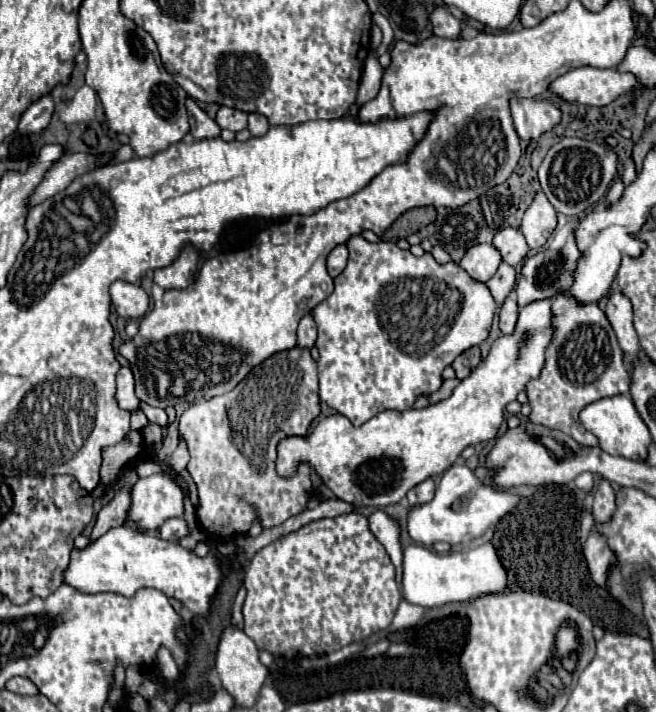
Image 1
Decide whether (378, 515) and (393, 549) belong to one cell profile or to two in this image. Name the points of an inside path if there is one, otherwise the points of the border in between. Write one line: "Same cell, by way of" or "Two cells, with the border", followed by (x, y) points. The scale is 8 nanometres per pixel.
Same cell, by way of (389, 532)

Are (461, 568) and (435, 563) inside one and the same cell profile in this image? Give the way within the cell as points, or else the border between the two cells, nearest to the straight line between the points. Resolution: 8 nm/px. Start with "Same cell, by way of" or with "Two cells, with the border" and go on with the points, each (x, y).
Same cell, by way of (448, 564)

